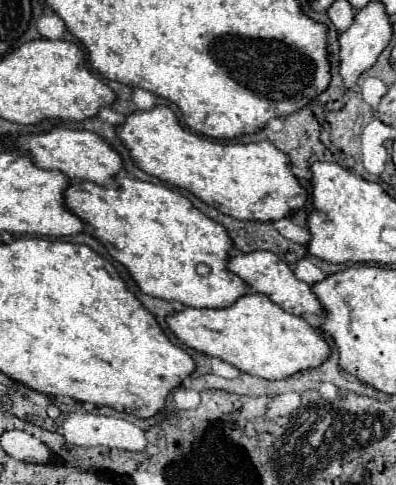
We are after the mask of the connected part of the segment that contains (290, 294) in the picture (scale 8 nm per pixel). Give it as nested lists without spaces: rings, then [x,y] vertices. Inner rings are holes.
[[[251,251],[251,253],[239,253],[227,261],[227,269],[235,275],[239,275],[251,291],[267,295],[273,303],[277,303],[281,309],[293,315],[303,315],[303,313],[315,313],[323,315],[323,307],[319,299],[313,295],[311,287],[303,281],[299,281],[293,271],[271,251]]]

